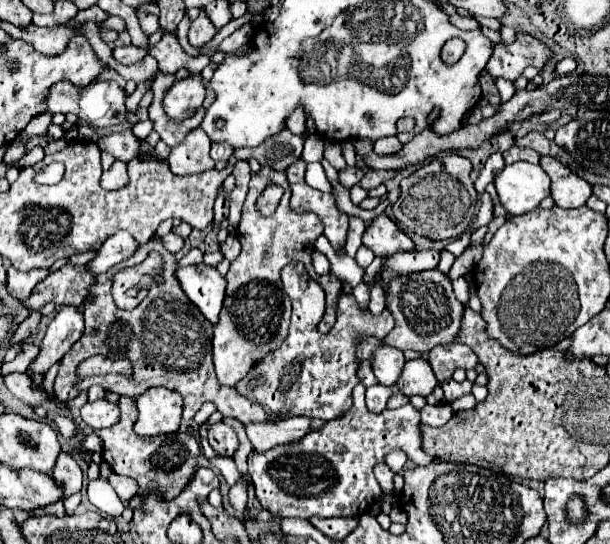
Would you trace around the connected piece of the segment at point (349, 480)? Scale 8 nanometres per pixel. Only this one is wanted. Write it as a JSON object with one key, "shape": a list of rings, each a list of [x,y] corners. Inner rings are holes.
{"shape":[[[358,384],[352,392],[354,404],[346,416],[326,422],[320,430],[306,434],[294,444],[282,444],[266,452],[252,450],[248,454],[248,474],[254,480],[256,498],[272,512],[272,516],[296,516],[309,520],[312,516],[362,516],[382,496],[380,484],[374,478],[374,466],[384,462],[386,454],[394,450],[406,452],[414,466],[428,466],[432,458],[422,452],[418,410],[412,404],[402,410],[384,410],[372,414],[364,404],[364,384]],[[308,474],[322,474],[320,486],[310,490],[308,496]]]}

